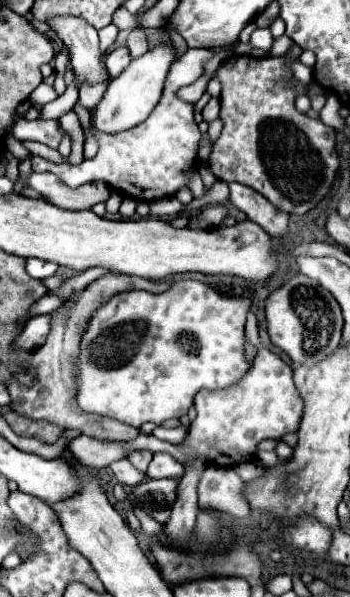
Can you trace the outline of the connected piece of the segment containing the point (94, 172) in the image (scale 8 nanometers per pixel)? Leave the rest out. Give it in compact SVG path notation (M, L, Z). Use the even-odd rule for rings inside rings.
M188 49L182 55L182 59L178 59L172 65L166 77L164 95L160 103L154 107L154 111L150 113L150 117L128 131L102 133L94 129L94 109L90 109L90 131L98 141L98 152L92 159L84 159L79 165L72 165L52 163L44 157L35 155L32 157L32 171L54 173L72 189L78 189L84 183L102 181L112 189L124 191L124 195L136 201L154 201L162 197L172 197L182 187L188 187L188 169L196 167L200 131L198 131L198 123L194 121L194 105L182 101L176 95L176 91L184 85L194 83L202 73L204 61L208 61L212 55L214 51L210 49Z

